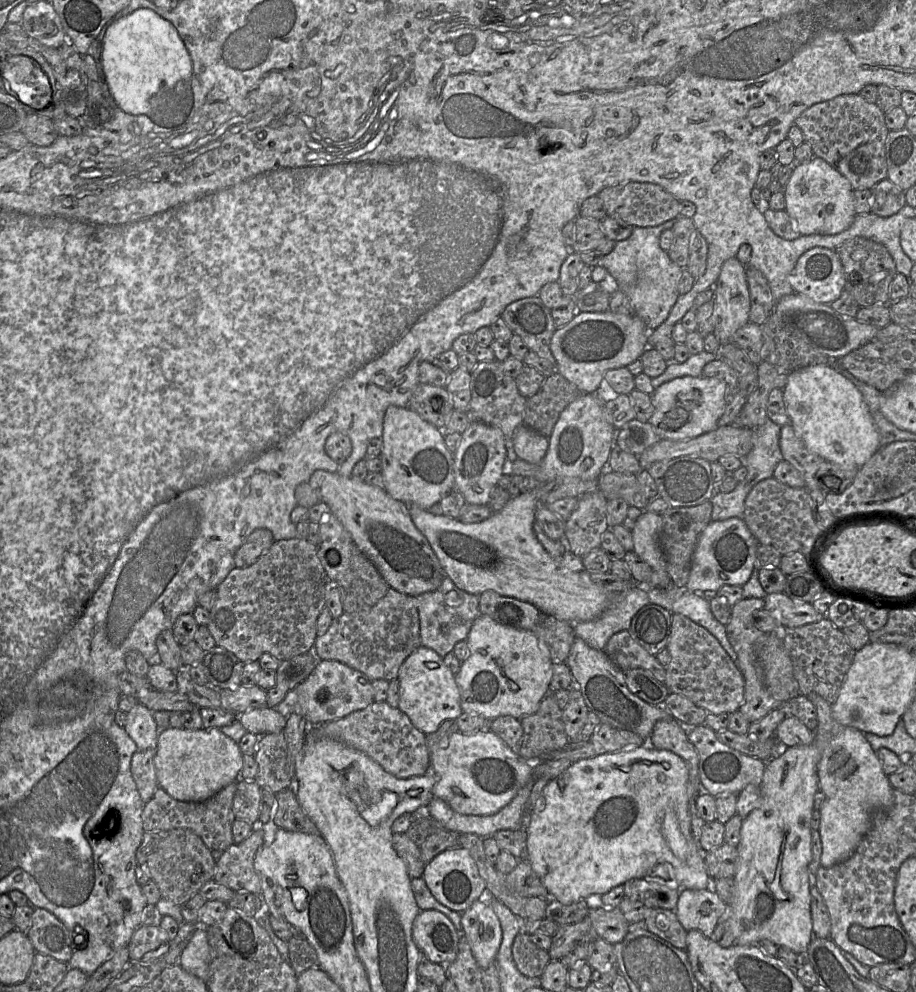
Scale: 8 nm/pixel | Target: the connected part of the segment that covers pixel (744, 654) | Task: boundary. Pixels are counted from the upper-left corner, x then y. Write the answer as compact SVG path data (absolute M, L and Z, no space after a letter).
M743 598L732 606L732 613L726 625L726 634L738 657L738 668L744 680L744 699L739 712L750 722L755 722L766 716L774 709L783 708L785 702L776 700L765 684L765 671L761 660L761 649L769 634L757 629L753 624L755 611L764 609L765 601L762 598Z

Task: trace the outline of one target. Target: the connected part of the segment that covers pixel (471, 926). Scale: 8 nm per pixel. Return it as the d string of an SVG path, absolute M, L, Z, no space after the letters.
M482 895L461 913L461 927L477 964L482 968L493 965L502 940L502 929Z

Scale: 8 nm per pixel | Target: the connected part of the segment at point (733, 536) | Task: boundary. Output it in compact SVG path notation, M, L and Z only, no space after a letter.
M743 519L711 521L697 541L686 588L693 592L718 591L724 585L743 586L752 574L758 545Z

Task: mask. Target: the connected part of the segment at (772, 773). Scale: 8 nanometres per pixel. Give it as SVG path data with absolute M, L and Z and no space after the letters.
M816 728L814 740L810 745L784 747L780 744L777 755L766 762L758 806L743 819L740 831L732 899L726 904L711 886L701 890L680 889L675 914L687 931L698 930L706 936L711 936L718 922L722 922L725 929L733 935L737 945L756 945L759 940L765 939L778 947L785 946L793 952L806 955L814 937L810 911L810 887L813 885L813 879L808 865L812 859L811 819L814 796L819 790L817 765L832 738L830 731Z

